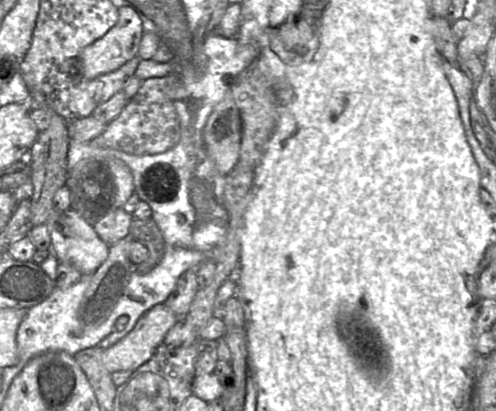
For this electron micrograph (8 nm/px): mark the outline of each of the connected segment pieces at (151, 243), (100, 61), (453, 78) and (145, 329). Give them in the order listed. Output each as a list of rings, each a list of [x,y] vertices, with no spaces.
[[[151,218],[146,220],[134,219],[130,225],[129,236],[148,249],[148,258],[136,266],[137,273],[145,275],[152,271],[164,256],[165,241],[163,234]]]
[[[129,6],[119,7],[118,13],[116,24],[81,53],[81,71],[87,79],[113,72],[138,56],[143,35],[142,20]]]
[[[444,60],[442,66],[457,100],[465,136],[468,136],[468,131],[473,131],[470,123],[469,102],[474,91],[474,84],[458,65]]]
[[[164,303],[155,305],[142,315],[132,331],[104,349],[104,366],[111,374],[127,370],[134,372],[152,358],[178,319]]]

